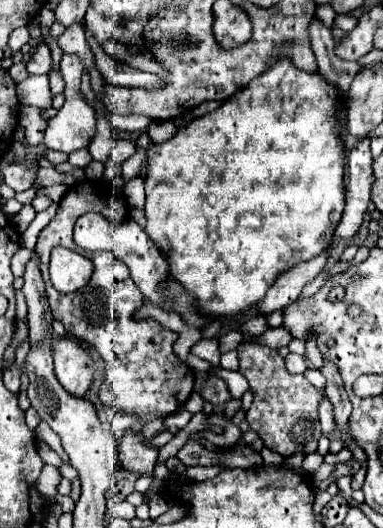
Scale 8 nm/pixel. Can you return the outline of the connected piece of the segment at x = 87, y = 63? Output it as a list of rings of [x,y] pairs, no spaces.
[[[74,24],[70,28],[66,28],[66,32],[58,38],[58,46],[62,48],[64,54],[76,54],[82,58],[84,62],[84,74],[82,74],[82,84],[86,84],[88,78],[88,70],[92,68],[94,64],[94,54],[86,42],[86,34],[84,34],[84,28],[80,24]]]

